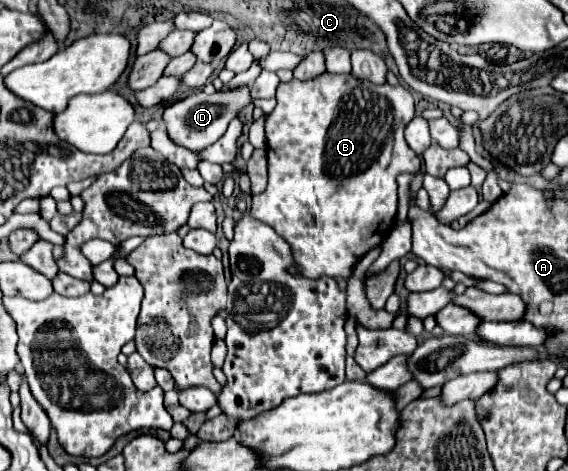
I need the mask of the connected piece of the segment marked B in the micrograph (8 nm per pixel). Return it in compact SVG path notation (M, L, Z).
M322 73L314 79L308 81L300 81L300 79L292 79L286 83L278 85L276 91L276 99L278 105L274 107L274 111L268 115L266 119L266 139L268 139L268 187L264 193L254 195L252 197L252 209L250 215L266 225L270 225L272 229L276 229L276 233L280 233L290 245L292 245L292 253L294 253L294 261L296 261L296 271L304 273L306 277L320 277L320 275L330 275L330 277L344 277L348 279L354 271L354 265L358 263L360 257L364 257L370 249L380 247L384 243L384 239L388 237L388 233L394 227L396 221L396 209L398 209L398 183L396 177L400 173L416 173L416 169L420 169L420 159L416 153L412 153L404 141L404 127L412 121L414 117L414 99L410 95L410 91L406 87L392 87L388 83L376 85L372 81L362 81L358 77L354 77L352 73L344 73L344 75L332 75L332 73Z

